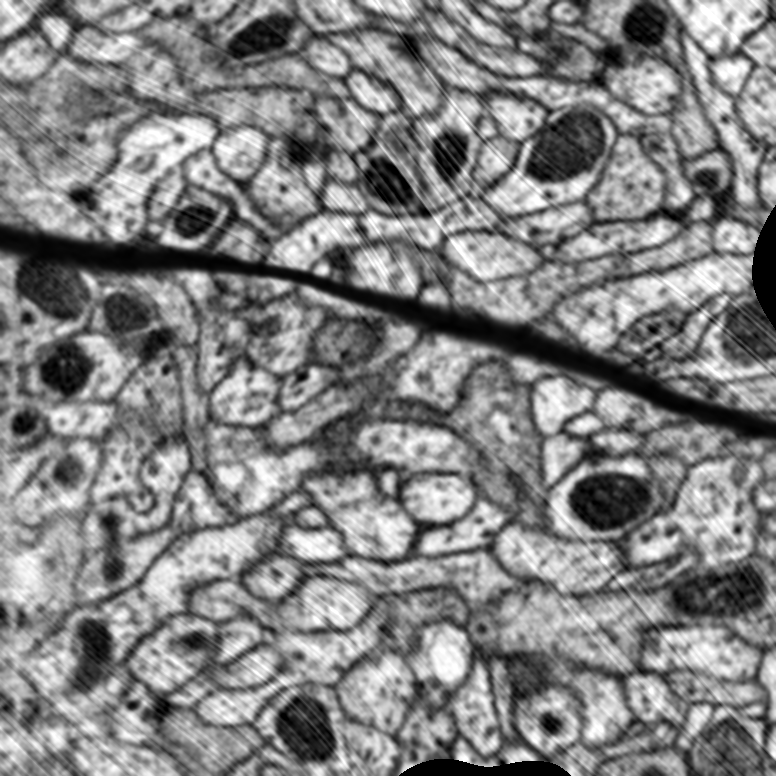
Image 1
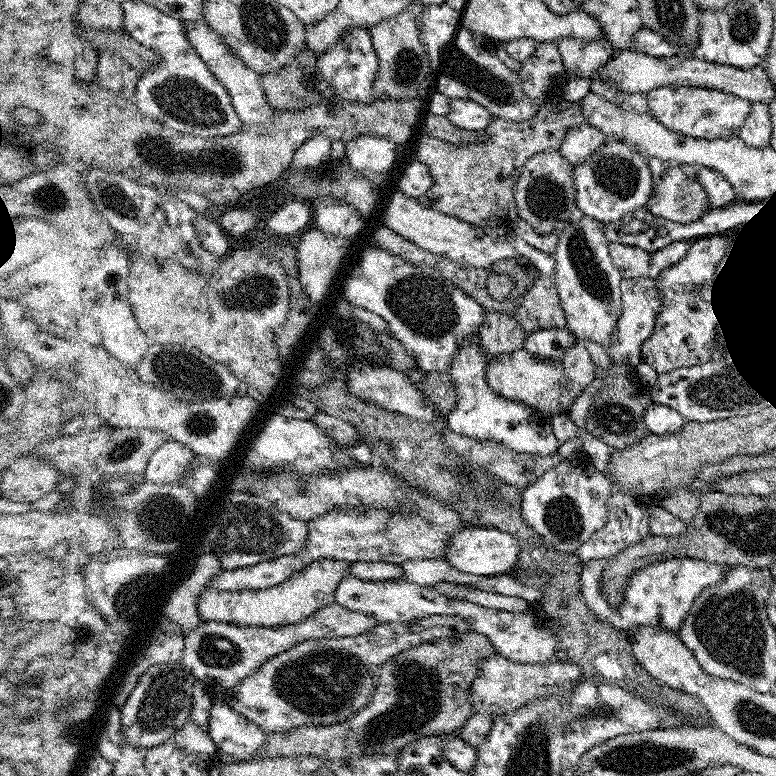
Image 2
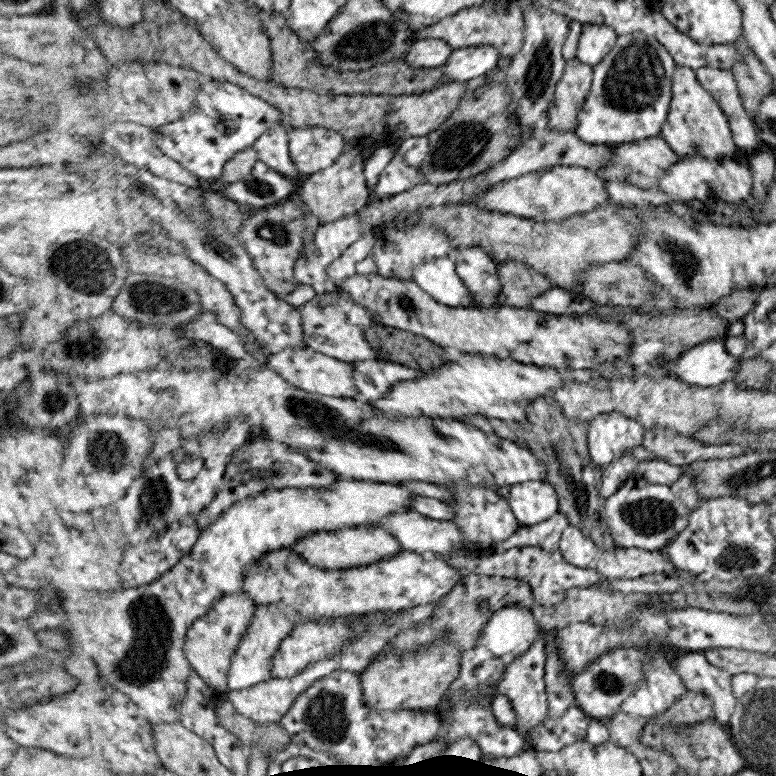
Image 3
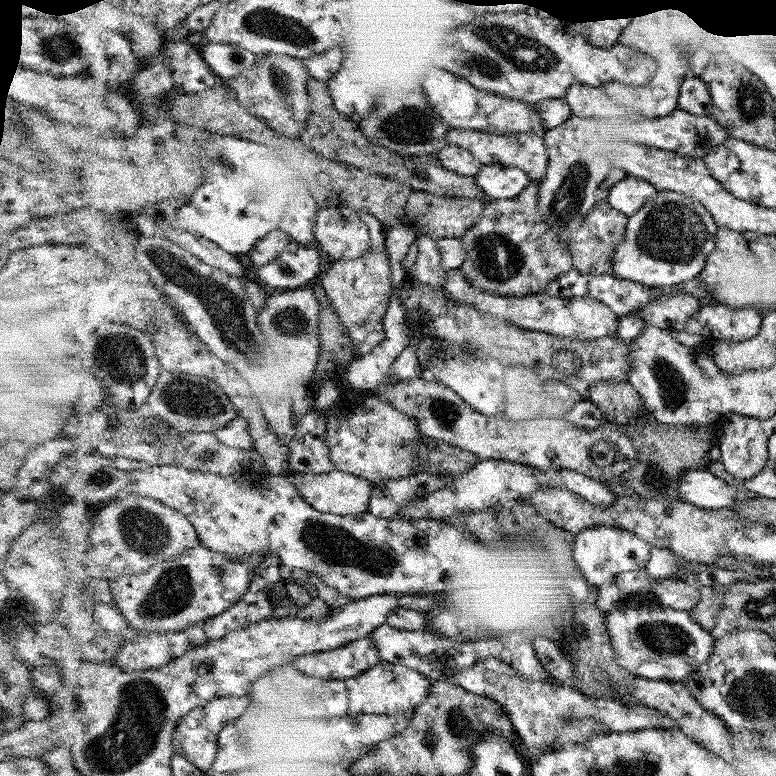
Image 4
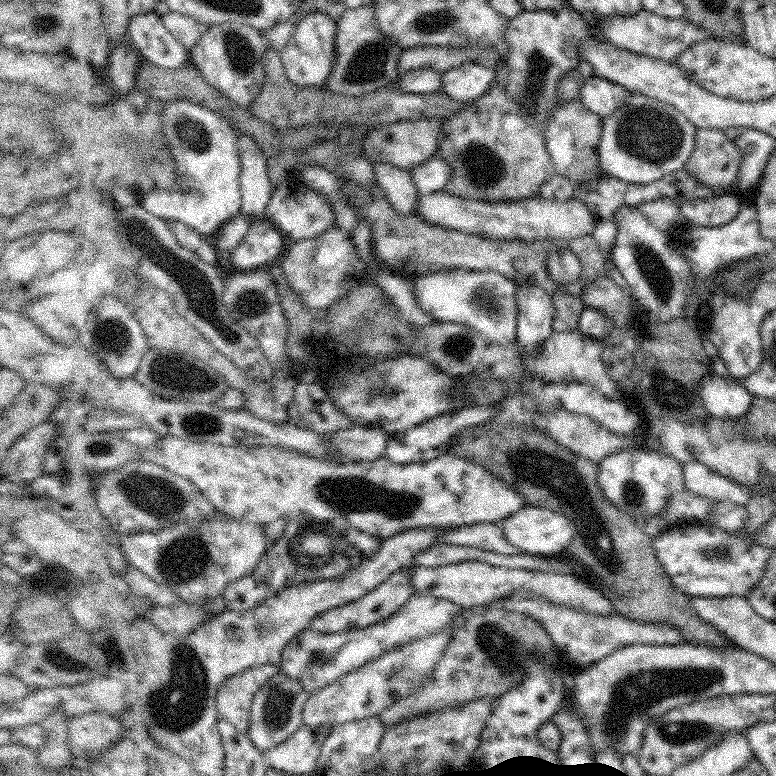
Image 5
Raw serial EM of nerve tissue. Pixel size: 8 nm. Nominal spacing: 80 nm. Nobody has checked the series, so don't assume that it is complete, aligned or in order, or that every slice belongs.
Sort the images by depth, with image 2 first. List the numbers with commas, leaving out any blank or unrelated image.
2, 5, 4, 3, 1

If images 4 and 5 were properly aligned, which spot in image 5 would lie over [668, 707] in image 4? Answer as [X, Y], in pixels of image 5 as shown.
[723, 619]

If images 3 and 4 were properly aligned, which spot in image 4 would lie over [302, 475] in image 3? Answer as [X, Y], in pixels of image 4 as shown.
[311, 600]

